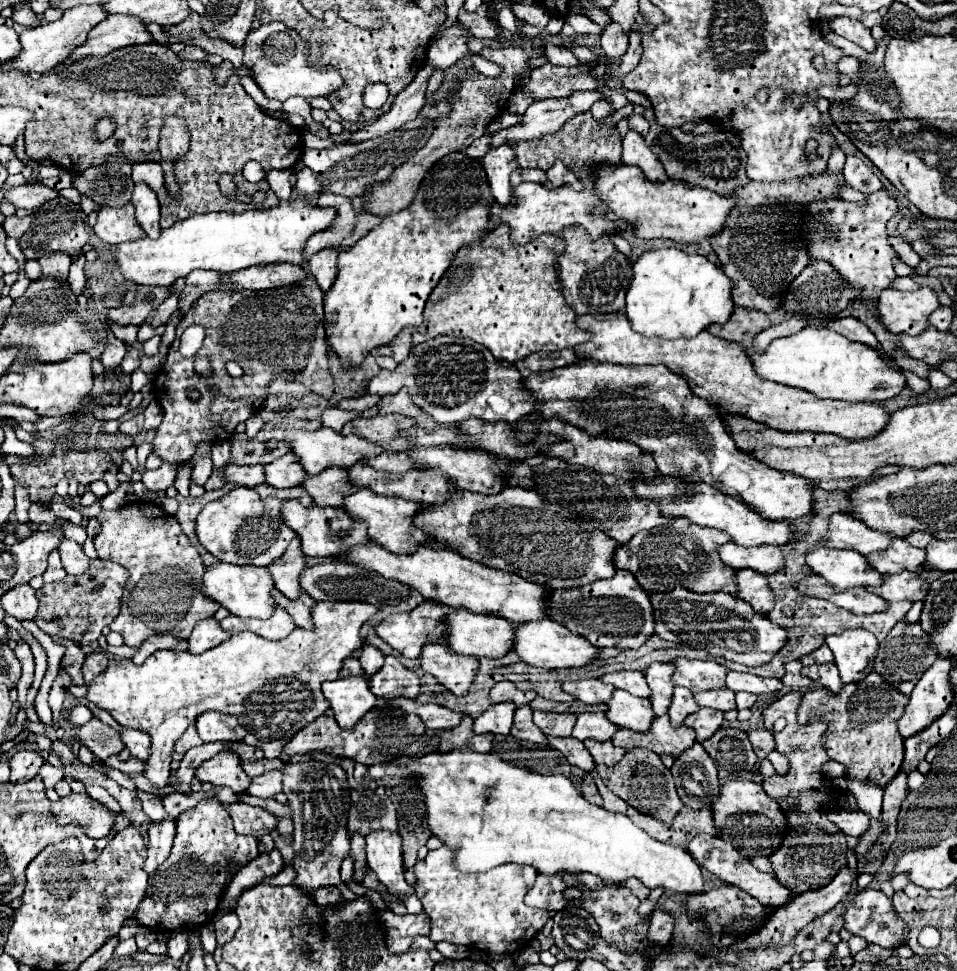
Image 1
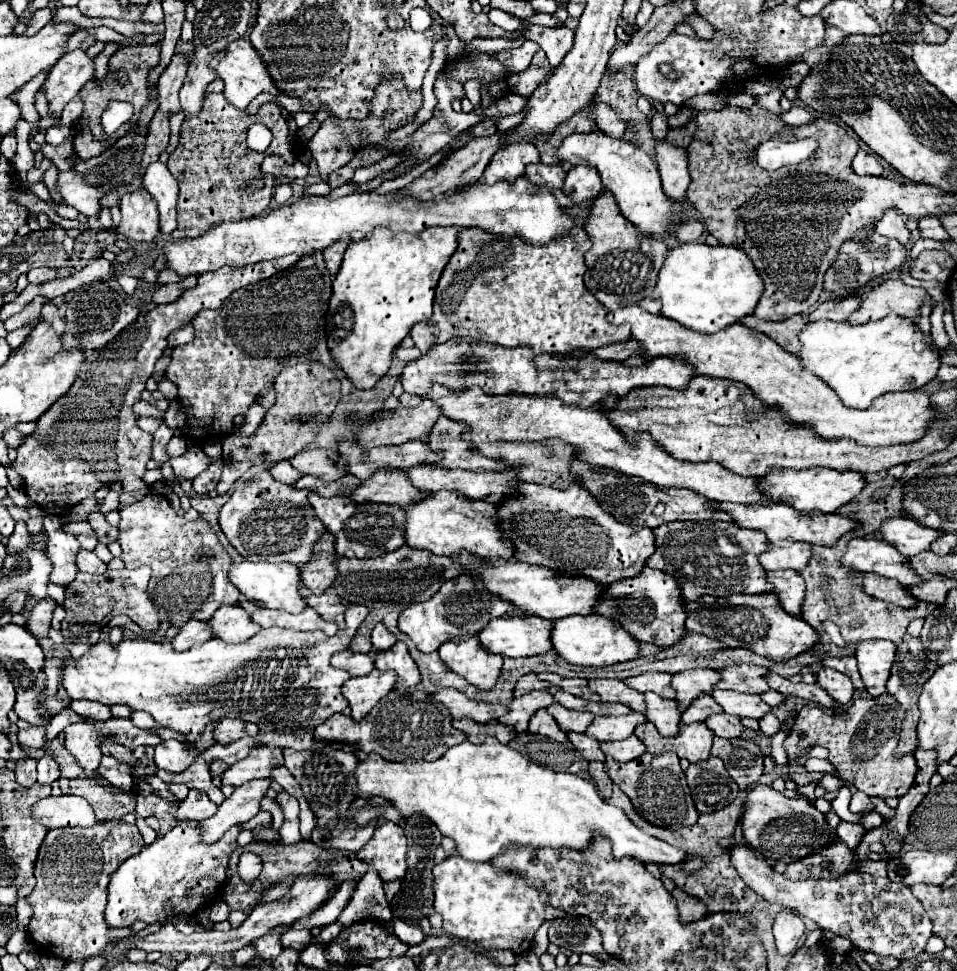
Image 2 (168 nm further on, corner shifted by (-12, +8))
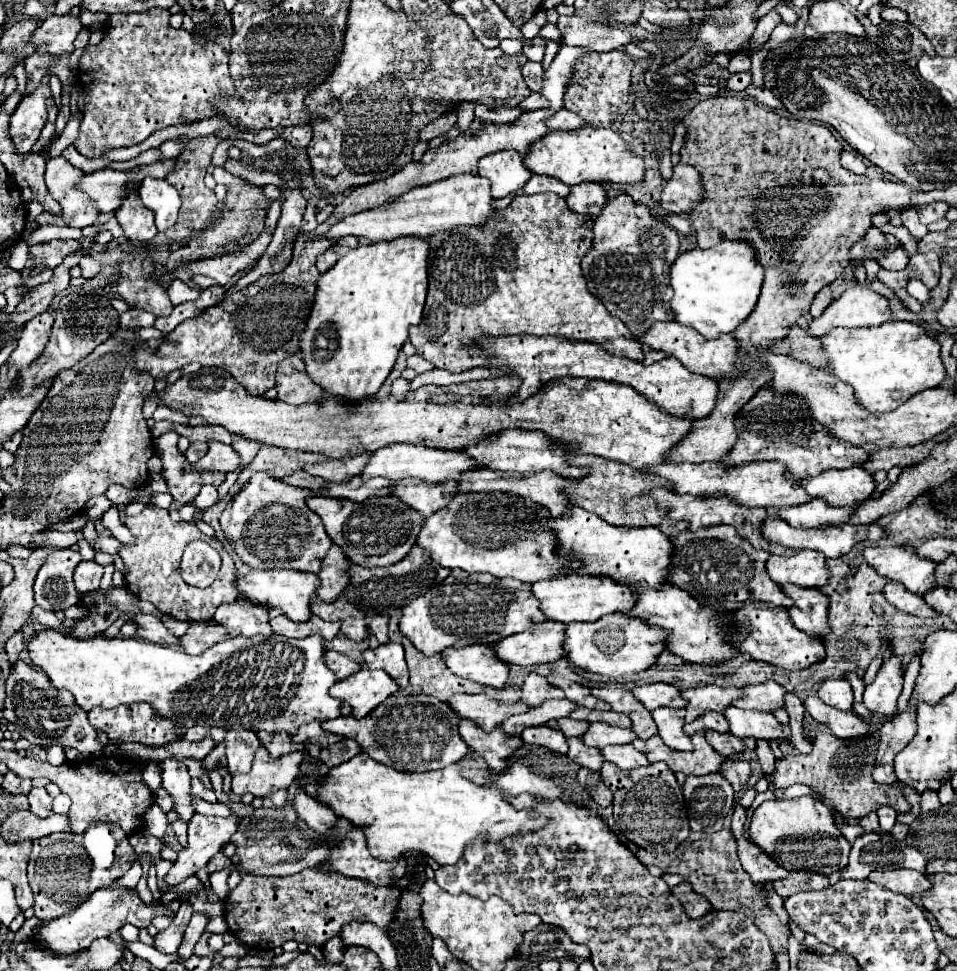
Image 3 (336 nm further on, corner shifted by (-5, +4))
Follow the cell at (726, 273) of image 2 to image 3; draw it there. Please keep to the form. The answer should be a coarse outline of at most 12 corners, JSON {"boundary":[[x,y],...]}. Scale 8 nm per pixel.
{"boundary":[[723,240],[671,264],[675,322],[707,340],[753,312],[763,268]]}

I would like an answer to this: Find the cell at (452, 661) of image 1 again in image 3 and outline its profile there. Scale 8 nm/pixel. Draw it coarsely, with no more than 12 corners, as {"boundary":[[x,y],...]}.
{"boundary":[[491,646],[445,648],[441,658],[459,678],[505,686],[509,666]]}

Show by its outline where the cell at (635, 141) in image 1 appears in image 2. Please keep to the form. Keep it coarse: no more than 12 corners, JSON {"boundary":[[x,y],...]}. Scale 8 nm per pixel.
{"boundary":[[656,142],[662,188],[684,200],[690,184],[686,150]]}

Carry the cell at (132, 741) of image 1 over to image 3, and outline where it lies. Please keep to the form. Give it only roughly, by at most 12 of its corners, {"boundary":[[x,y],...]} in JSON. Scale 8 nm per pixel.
{"boundary":[[175,756],[161,760],[163,788],[181,820],[193,816],[191,776]]}

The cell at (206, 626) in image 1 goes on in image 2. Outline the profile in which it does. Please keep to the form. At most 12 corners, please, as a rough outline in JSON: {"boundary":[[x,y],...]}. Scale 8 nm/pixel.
{"boundary":[[238,604],[210,618],[214,636],[244,642],[262,630]]}

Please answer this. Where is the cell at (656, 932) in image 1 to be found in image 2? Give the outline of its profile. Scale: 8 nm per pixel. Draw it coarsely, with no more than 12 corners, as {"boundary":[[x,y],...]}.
{"boundary":[[678,886],[672,896],[678,902],[684,924],[708,914],[706,904]]}

